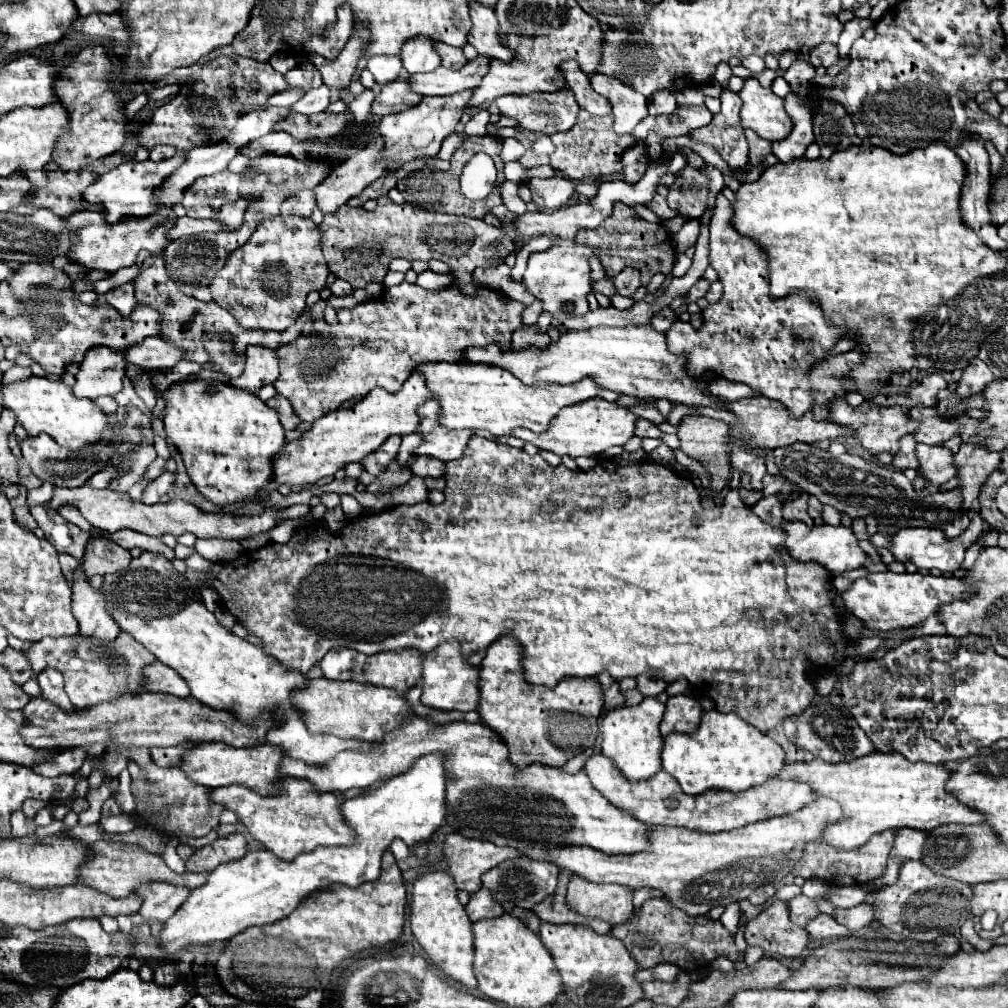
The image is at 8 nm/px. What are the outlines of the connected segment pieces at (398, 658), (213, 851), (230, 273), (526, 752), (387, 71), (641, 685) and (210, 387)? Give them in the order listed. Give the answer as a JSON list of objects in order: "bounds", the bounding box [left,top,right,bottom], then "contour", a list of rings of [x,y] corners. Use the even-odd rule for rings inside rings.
[{"bounds":[365,650,423,694],"contour":[[[389,650],[369,656],[365,662],[365,680],[373,686],[395,688],[405,694],[421,680],[423,654],[419,650]]]},{"bounds":[185,834,247,872],"contour":[[[229,834],[225,838],[217,838],[213,844],[207,844],[199,850],[195,850],[187,862],[185,868],[189,872],[211,872],[223,862],[231,862],[237,858],[243,858],[247,852],[247,842],[243,834]]]},{"bounds":[211,216,329,330],"contour":[[[273,216],[263,220],[251,240],[231,252],[223,270],[211,282],[213,302],[229,308],[245,328],[285,330],[305,310],[305,298],[311,290],[327,286],[329,266],[321,252],[321,232],[311,218]],[[225,292],[231,304],[225,304]]]},{"bounds":[477,634,603,766],"contour":[[[503,634],[497,638],[485,652],[481,662],[481,680],[479,680],[481,700],[477,712],[481,714],[483,722],[493,728],[497,734],[503,734],[505,744],[511,748],[511,762],[517,766],[529,766],[533,762],[549,764],[549,766],[563,766],[573,754],[589,752],[597,738],[597,720],[603,710],[603,690],[599,690],[597,678],[567,678],[561,680],[555,688],[535,686],[525,680],[523,666],[521,666],[521,646],[513,634]]]},{"bounds":[367,56,403,84],"contour":[[[375,56],[367,62],[367,70],[371,70],[377,84],[387,84],[403,72],[403,64],[399,56]]]},{"bounds":[637,674,667,696],"contour":[[[641,674],[641,676],[637,676],[637,688],[643,696],[657,696],[657,694],[665,692],[667,682],[659,680],[659,678],[651,678],[647,674]]]},{"bounds":[165,380,287,504],"contour":[[[215,380],[177,382],[165,396],[167,442],[175,444],[195,488],[213,504],[247,504],[275,480],[273,456],[287,446],[279,414],[259,396]]]}]

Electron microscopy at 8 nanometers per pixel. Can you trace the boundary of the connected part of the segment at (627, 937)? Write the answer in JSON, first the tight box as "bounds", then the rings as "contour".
{"bounds":[611,898,745,970],"contour":[[[665,898],[647,900],[629,922],[613,926],[611,934],[623,940],[641,968],[671,962],[683,970],[699,970],[719,956],[729,958],[731,962],[741,962],[745,958],[745,954],[735,946],[731,932],[719,920],[709,920],[707,916],[691,918],[677,906],[671,906],[671,902],[665,902]]]}

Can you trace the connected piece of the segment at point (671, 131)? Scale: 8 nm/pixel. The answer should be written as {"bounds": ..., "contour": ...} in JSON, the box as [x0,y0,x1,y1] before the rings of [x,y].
{"bounds":[632,106,713,142],"contour":[[[679,106],[672,115],[646,116],[635,127],[632,135],[640,142],[646,139],[650,130],[655,130],[663,138],[681,136],[687,134],[687,130],[709,124],[711,118],[713,114],[705,106]]]}

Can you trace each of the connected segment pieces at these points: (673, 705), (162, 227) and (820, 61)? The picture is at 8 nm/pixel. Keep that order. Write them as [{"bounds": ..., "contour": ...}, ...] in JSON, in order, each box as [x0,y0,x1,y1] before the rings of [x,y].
[{"bounds":[661,696,701,736],"contour":[[[671,696],[665,704],[665,716],[661,720],[661,736],[669,732],[693,732],[701,722],[701,704],[689,696]]]},{"bounds":[69,210,177,274],"contour":[[[81,210],[69,218],[69,228],[79,232],[81,236],[81,242],[71,248],[71,258],[87,268],[115,274],[119,268],[133,266],[141,250],[149,250],[151,254],[163,252],[171,244],[169,232],[175,224],[177,216],[173,214],[173,210],[159,210],[147,218],[121,218],[115,224],[109,224],[105,220],[103,210]]]},{"bounds":[811,44,839,66],"contour":[[[821,44],[811,50],[811,64],[813,66],[833,66],[839,62],[839,52],[835,44]]]}]

